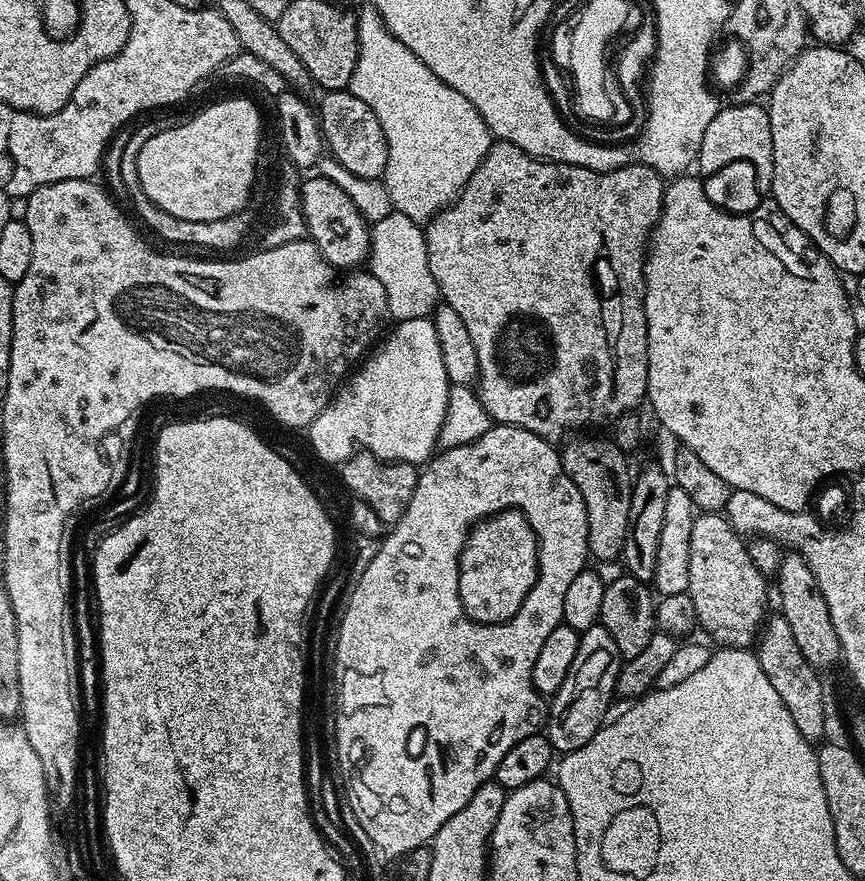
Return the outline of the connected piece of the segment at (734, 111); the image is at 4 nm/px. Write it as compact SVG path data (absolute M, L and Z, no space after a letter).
M735 102L729 108L721 107L717 111L714 122L706 126L706 135L702 138L702 146L698 157L698 168L704 174L721 170L732 162L748 162L757 172L757 182L761 189L768 190L772 186L774 174L774 154L770 138L770 118L767 107L756 102Z

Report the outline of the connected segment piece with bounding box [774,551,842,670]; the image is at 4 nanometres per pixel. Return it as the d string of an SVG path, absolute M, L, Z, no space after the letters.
M789 551L781 558L774 583L775 595L776 592L780 595L779 615L786 618L806 662L810 662L810 666L817 670L839 665L842 657L838 634L834 634L834 622L830 622L830 610L826 610L826 598L822 598L822 590L818 590L818 578L814 578L814 570L810 570L810 566L806 566L804 559L796 552Z

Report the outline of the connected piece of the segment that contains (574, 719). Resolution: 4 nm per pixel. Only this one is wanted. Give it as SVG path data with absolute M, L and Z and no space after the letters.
M599 623L580 633L578 654L574 654L574 662L570 662L570 674L566 674L566 682L562 682L546 708L546 735L557 753L573 752L578 746L586 746L605 723L609 715L608 703L614 700L621 663L622 657L618 646L614 646L614 638L610 638L610 630Z

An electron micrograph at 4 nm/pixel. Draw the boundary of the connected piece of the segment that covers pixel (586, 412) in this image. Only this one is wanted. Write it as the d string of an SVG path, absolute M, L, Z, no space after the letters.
M496 140L492 149L486 154L484 161L478 166L478 170L474 170L470 182L466 182L466 186L460 192L460 197L448 208L444 208L437 216L427 221L424 228L424 237L426 238L428 257L430 258L430 274L434 274L434 282L438 282L441 301L450 305L458 313L458 318L462 318L462 322L466 322L466 331L470 333L470 338L474 341L474 354L478 354L479 400L496 424L513 424L522 430L530 430L530 434L538 434L546 441L556 442L556 439L559 441L577 430L591 429L588 428L591 424L605 423L604 425L607 425L609 422L617 420L622 414L639 409L639 404L643 405L645 403L648 394L648 331L646 330L646 314L644 313L644 257L652 227L658 222L660 211L664 205L665 187L665 177L645 164L627 164L618 170L595 172L594 170L586 170L582 166L556 164L552 160L537 160L536 157L526 154L526 150L522 150L510 142Z

